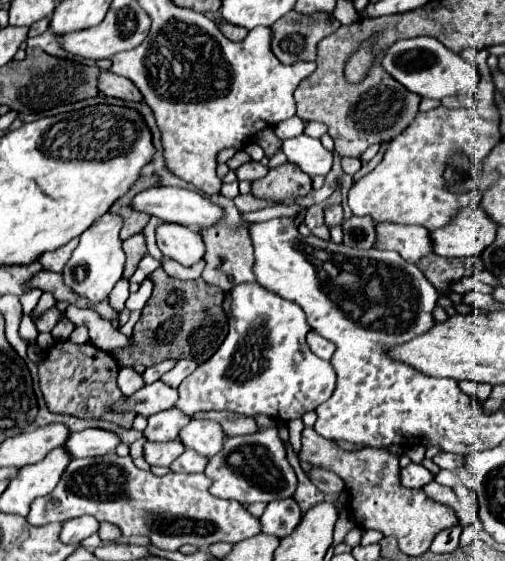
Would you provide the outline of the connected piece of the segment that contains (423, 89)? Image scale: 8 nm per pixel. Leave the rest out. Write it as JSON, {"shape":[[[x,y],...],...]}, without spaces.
{"shape":[[[419,36],[409,40],[399,40],[387,56],[383,58],[383,68],[401,82],[407,90],[419,94],[421,98],[445,98],[457,94],[469,94],[479,84],[479,70],[469,60],[463,60],[459,54],[445,48],[437,38]]]}

